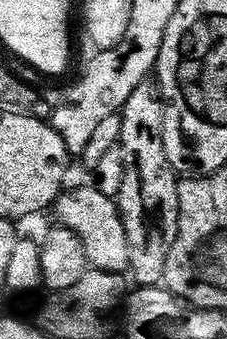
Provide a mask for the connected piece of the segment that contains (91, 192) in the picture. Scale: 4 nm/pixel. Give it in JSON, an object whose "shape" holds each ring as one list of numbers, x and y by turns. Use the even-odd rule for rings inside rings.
{"shape":[[93,185,74,187,63,190,54,200,52,212,61,226,72,229,76,237,80,237,80,245,84,245,86,262,95,271,125,272,130,265,128,257,128,233,124,233,122,214,118,212,118,204,111,196,100,193]]}

